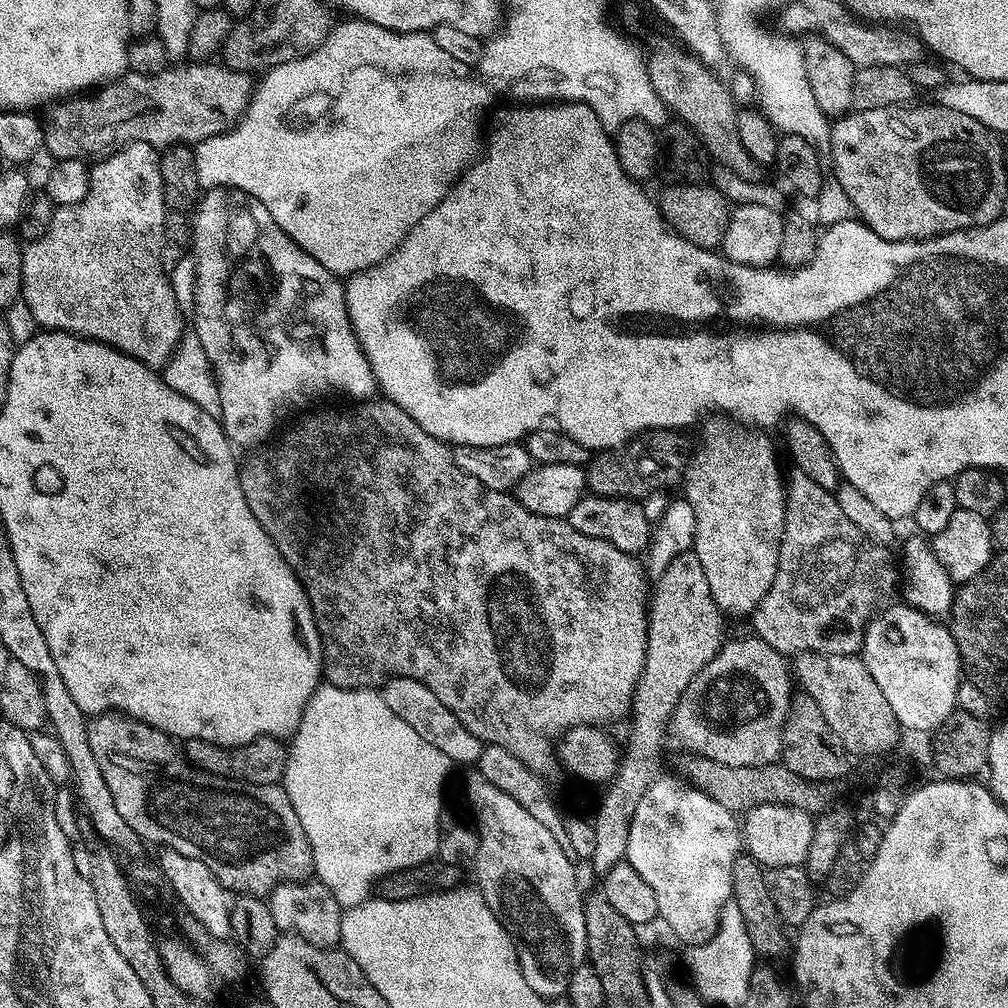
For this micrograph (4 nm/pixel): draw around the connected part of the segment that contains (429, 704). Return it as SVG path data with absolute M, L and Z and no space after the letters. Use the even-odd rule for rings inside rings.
M390 676L384 681L379 693L386 706L390 706L390 710L394 710L394 714L398 714L406 726L414 726L414 730L418 730L418 734L422 734L430 746L438 746L438 750L442 750L442 754L446 754L453 765L475 765L479 761L485 745L474 734L470 734L470 730L466 730L466 726L462 726L462 722L458 722L458 718L454 718L454 714L446 710L438 698L434 698L434 693L422 686L422 682L405 676Z

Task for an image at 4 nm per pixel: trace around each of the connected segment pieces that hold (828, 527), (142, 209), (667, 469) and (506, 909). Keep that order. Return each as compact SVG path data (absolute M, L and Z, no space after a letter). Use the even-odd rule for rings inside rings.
M795 466L786 472L784 485L784 529L778 550L778 570L774 582L762 598L750 621L755 635L785 654L826 652L850 656L864 644L864 629L874 613L898 588L898 568L880 544L864 537L864 532L844 513L837 497L812 481Z
M130 142L122 148L107 153L103 158L97 159L90 168L90 190L86 194L86 198L82 198L82 202L77 204L59 205L55 209L53 220L50 222L46 234L43 234L42 238L38 238L37 241L28 242L22 258L22 280L24 282L22 304L28 307L29 314L40 323L41 329L71 332L90 340L99 340L101 344L109 344L112 348L125 352L127 356L132 356L138 362L145 364L147 368L157 370L162 370L168 365L181 341L176 336L176 328L166 328L166 312L162 312L162 284L158 284L158 266L162 254L164 230L152 230L152 212L166 211L160 158L161 153L154 146L150 146L146 142Z
M653 430L637 434L618 448L605 448L597 451L586 465L586 488L594 496L618 496L640 502L652 492L664 492L681 483L684 479L686 456L683 452L689 451L688 444L683 440L683 435L672 430Z
M478 770L468 776L464 792L468 795L468 804L472 807L472 816L476 833L480 835L478 854L474 861L476 868L475 883L480 893L486 898L490 910L504 924L504 929L511 934L520 953L520 969L530 982L530 986L539 996L560 998L568 991L570 974L577 964L583 964L587 953L587 932L584 920L585 897L580 897L580 884L576 881L576 868L573 857L567 856L558 846L554 834L526 810L506 790L498 790Z

